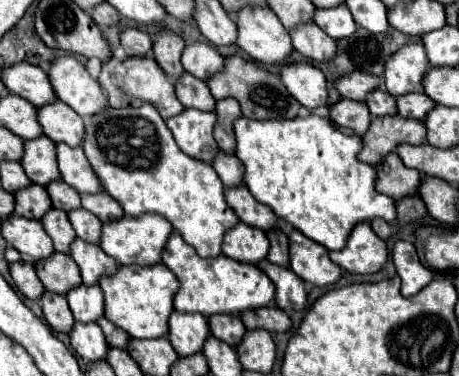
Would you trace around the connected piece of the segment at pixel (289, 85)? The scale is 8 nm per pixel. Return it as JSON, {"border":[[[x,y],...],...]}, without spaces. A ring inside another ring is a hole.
{"border":[[[293,62],[281,68],[281,80],[289,94],[307,108],[327,106],[325,74],[309,62]]]}

